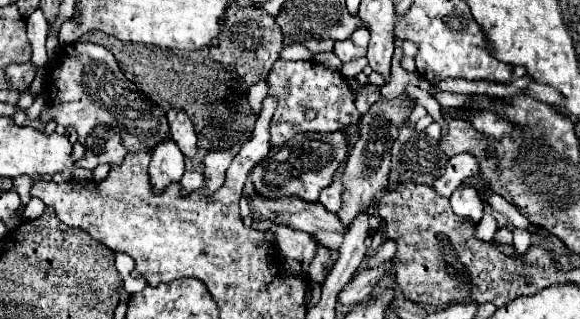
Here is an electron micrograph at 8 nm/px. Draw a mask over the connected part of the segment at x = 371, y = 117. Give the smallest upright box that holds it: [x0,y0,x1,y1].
[337,93,415,223]

